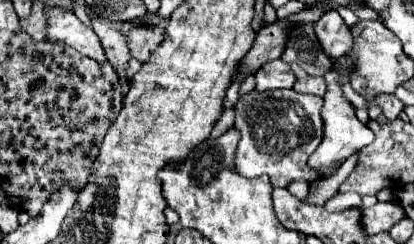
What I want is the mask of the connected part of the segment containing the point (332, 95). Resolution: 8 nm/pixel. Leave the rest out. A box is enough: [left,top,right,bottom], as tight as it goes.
[309,56,373,176]

